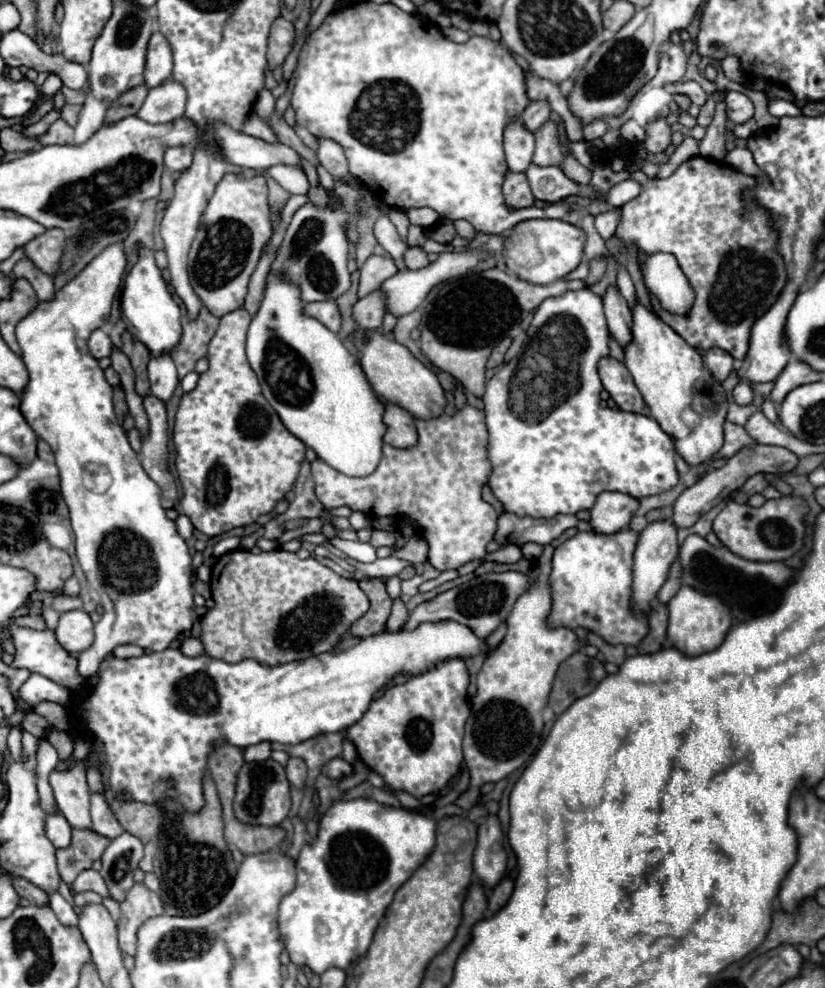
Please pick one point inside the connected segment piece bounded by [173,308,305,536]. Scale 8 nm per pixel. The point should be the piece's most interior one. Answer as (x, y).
(235, 459)

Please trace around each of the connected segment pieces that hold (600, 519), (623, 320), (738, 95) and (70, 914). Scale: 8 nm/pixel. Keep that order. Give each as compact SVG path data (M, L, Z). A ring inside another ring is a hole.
M601 492L595 506L589 510L589 524L599 534L613 534L629 526L639 502L633 496L621 492Z
M615 284L607 286L607 292L603 296L603 308L609 332L617 338L621 346L625 346L627 340L631 340L631 310Z
M725 92L723 102L727 104L727 118L735 124L747 122L753 116L753 104L743 92Z
M55 892L55 894L51 896L49 906L53 908L53 912L57 914L57 918L59 918L59 922L61 922L61 924L77 926L77 914L75 914L75 910L71 908L71 904L67 904L67 902L61 898L61 894L59 894L59 892Z

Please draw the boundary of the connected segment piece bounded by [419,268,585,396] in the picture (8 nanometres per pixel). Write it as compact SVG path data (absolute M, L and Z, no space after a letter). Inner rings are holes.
M491 268L485 272L471 272L467 276L449 280L445 284L441 284L439 288L441 290L437 292L437 298L433 302L429 302L429 306L425 308L425 314L423 314L423 320L419 326L421 328L421 352L437 368L443 368L443 372L459 378L475 396L483 396L487 358L489 358L491 350L509 334L511 326L517 320L521 320L523 308L525 306L529 308L529 304L535 304L533 308L537 308L549 296L563 296L569 290L581 290L581 288L585 288L585 282L583 280L557 280L557 282L547 284L547 286L531 286L529 282L517 280L517 278L507 276L505 272L501 272L497 268Z

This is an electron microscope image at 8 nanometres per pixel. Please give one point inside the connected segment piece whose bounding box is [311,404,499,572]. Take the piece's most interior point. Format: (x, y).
(435, 485)

